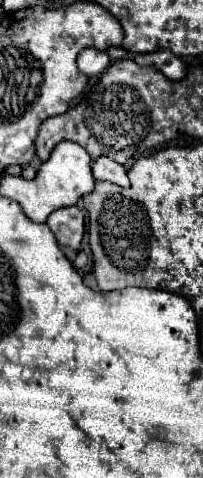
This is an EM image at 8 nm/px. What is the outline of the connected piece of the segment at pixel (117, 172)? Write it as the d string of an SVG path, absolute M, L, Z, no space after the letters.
M98 157L94 161L94 165L92 165L92 173L100 181L110 181L110 183L116 183L120 187L130 187L130 181L128 181L128 175L126 175L126 167L116 163L110 157Z

